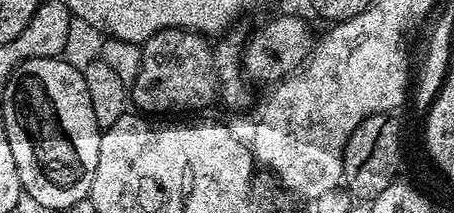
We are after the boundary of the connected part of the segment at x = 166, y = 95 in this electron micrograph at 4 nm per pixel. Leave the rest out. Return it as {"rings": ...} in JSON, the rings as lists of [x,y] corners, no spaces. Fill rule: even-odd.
{"rings":[[[166,27],[150,36],[141,46],[141,67],[137,79],[130,85],[135,110],[164,117],[167,111],[200,111],[215,103],[224,107],[246,106],[252,95],[242,70],[241,45],[228,39],[216,44],[211,41],[207,34],[186,31],[183,27]]]}

